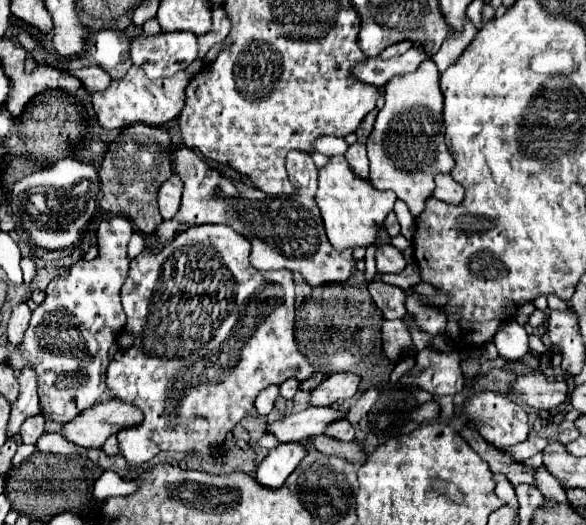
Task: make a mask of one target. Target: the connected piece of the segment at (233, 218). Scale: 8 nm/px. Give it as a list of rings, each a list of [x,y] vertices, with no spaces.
[[[174,146],[172,148],[172,168],[174,172],[182,178],[184,182],[184,192],[182,192],[182,206],[178,210],[178,214],[170,220],[164,220],[160,226],[156,226],[154,236],[158,238],[156,244],[164,244],[168,240],[174,238],[174,234],[178,234],[182,230],[182,226],[202,226],[202,224],[228,224],[232,226],[236,232],[240,232],[242,236],[250,238],[252,244],[252,254],[250,254],[250,262],[254,264],[254,268],[258,270],[292,270],[292,272],[300,272],[304,276],[304,280],[310,286],[322,286],[326,282],[342,282],[350,276],[350,270],[354,268],[356,260],[352,258],[352,250],[342,250],[336,252],[324,232],[324,224],[320,218],[320,210],[314,202],[314,194],[318,188],[318,166],[312,162],[312,158],[304,152],[298,150],[290,150],[286,156],[286,172],[290,182],[296,186],[296,194],[294,196],[274,196],[274,194],[266,194],[258,188],[250,188],[242,182],[234,182],[228,180],[224,176],[220,176],[216,170],[212,170],[204,160],[198,158],[198,154],[186,146]]]

